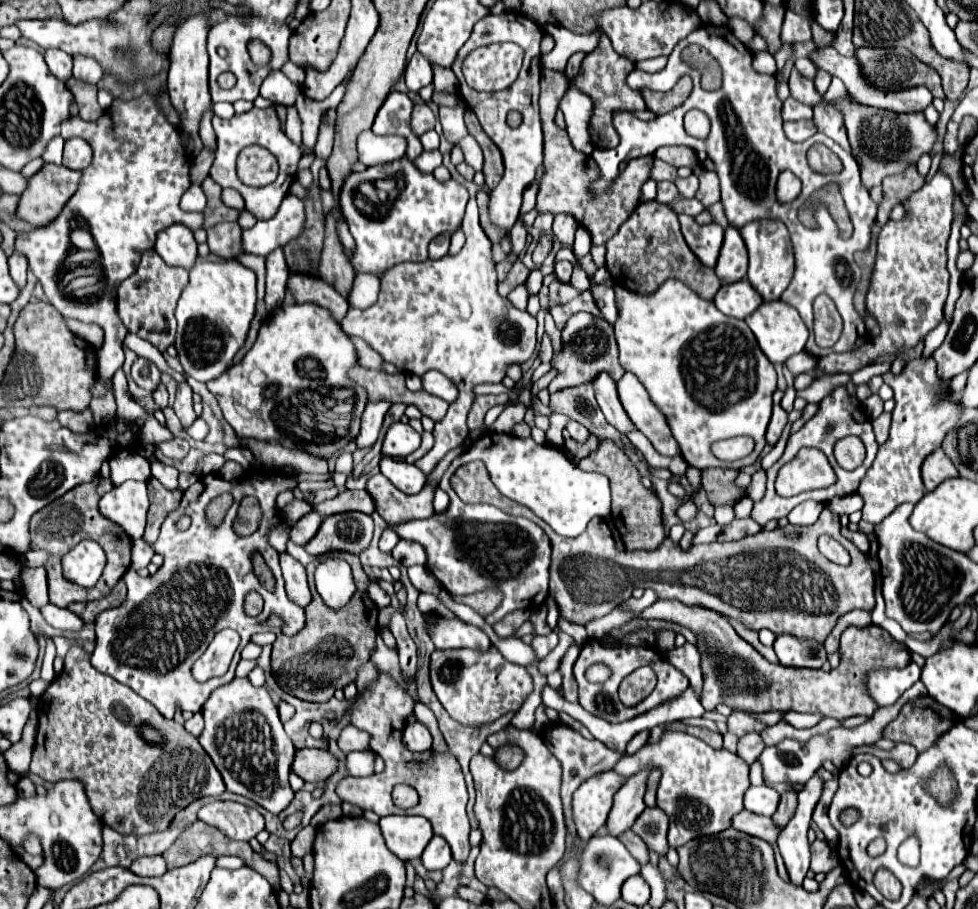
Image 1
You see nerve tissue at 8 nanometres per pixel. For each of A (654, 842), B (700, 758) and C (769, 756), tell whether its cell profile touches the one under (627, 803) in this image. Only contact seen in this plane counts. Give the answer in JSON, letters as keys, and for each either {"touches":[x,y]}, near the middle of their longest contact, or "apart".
{"A":{"touches":[636,817]},"B":{"touches":[640,771]},"C":"apart"}

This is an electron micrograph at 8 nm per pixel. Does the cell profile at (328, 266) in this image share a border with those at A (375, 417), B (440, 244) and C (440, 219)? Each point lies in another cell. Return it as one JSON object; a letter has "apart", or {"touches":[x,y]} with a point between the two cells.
{"A":"apart","B":"apart","C":{"touches":[352,266]}}

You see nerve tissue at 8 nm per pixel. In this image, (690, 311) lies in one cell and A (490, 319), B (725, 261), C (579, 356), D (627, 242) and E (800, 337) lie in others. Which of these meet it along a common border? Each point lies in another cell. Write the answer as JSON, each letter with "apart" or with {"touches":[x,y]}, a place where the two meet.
{"A":"apart","B":"apart","C":{"touches":[618,350]},"D":{"touches":[661,284]},"E":{"touches":[757,342]}}

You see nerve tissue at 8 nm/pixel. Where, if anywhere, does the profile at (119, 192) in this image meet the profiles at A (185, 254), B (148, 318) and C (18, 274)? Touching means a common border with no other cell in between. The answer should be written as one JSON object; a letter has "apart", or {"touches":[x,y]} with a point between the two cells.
{"A":{"touches":[169,226]},"B":{"touches":[120,285]},"C":{"touches":[25,255]}}

